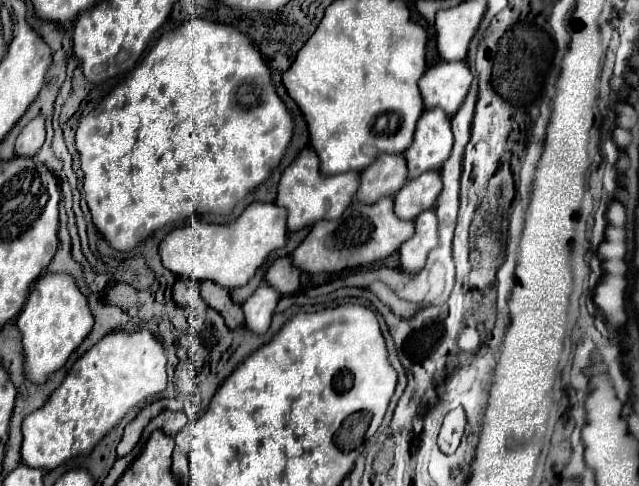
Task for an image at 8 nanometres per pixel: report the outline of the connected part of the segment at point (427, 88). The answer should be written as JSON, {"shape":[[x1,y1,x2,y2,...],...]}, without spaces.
{"shape":[[465,61,437,63,429,67,419,81,425,109,439,107,451,117,465,101,465,93,469,91,471,81,473,75]]}

